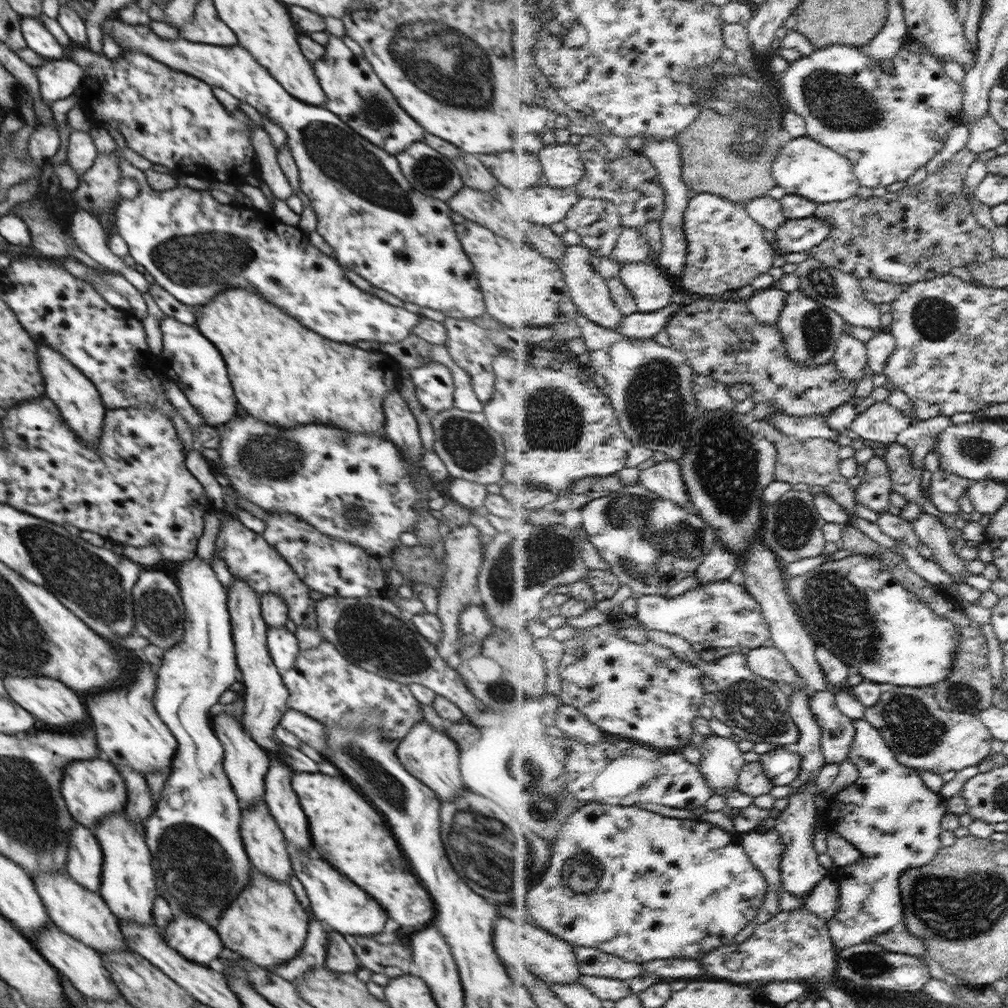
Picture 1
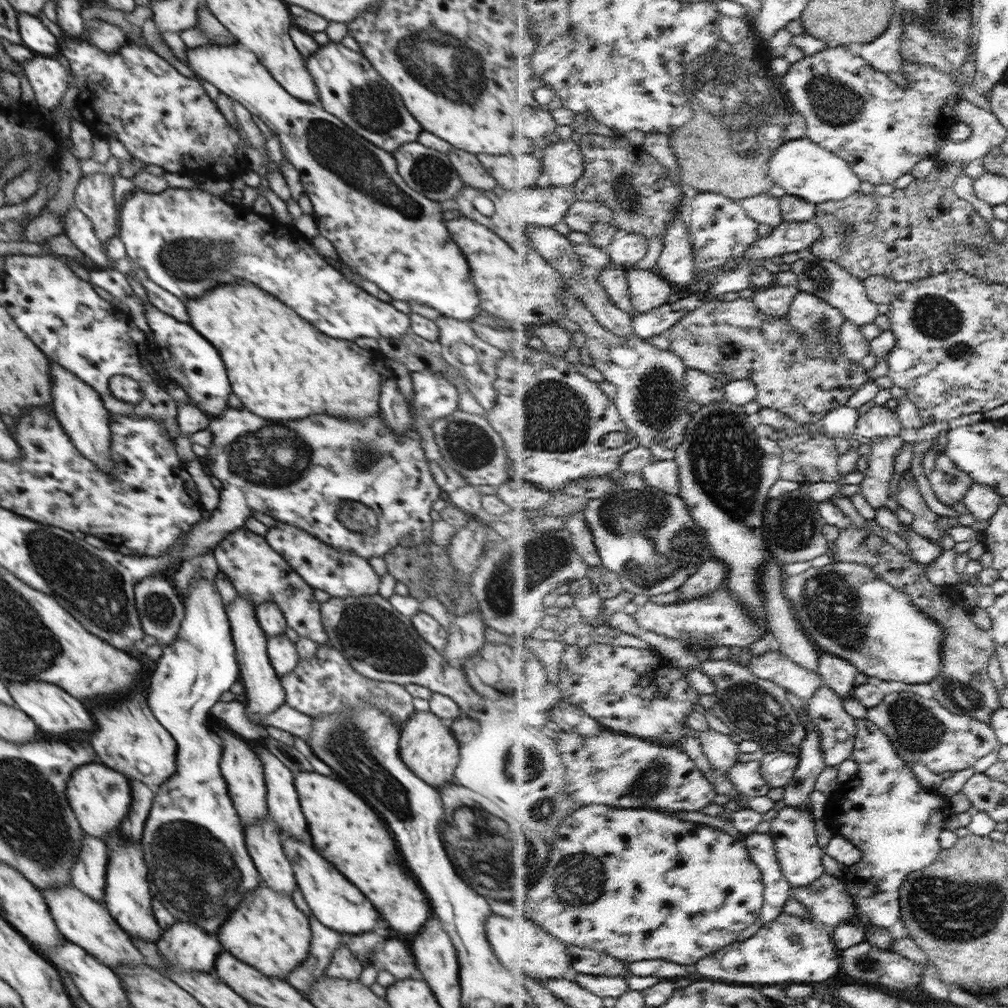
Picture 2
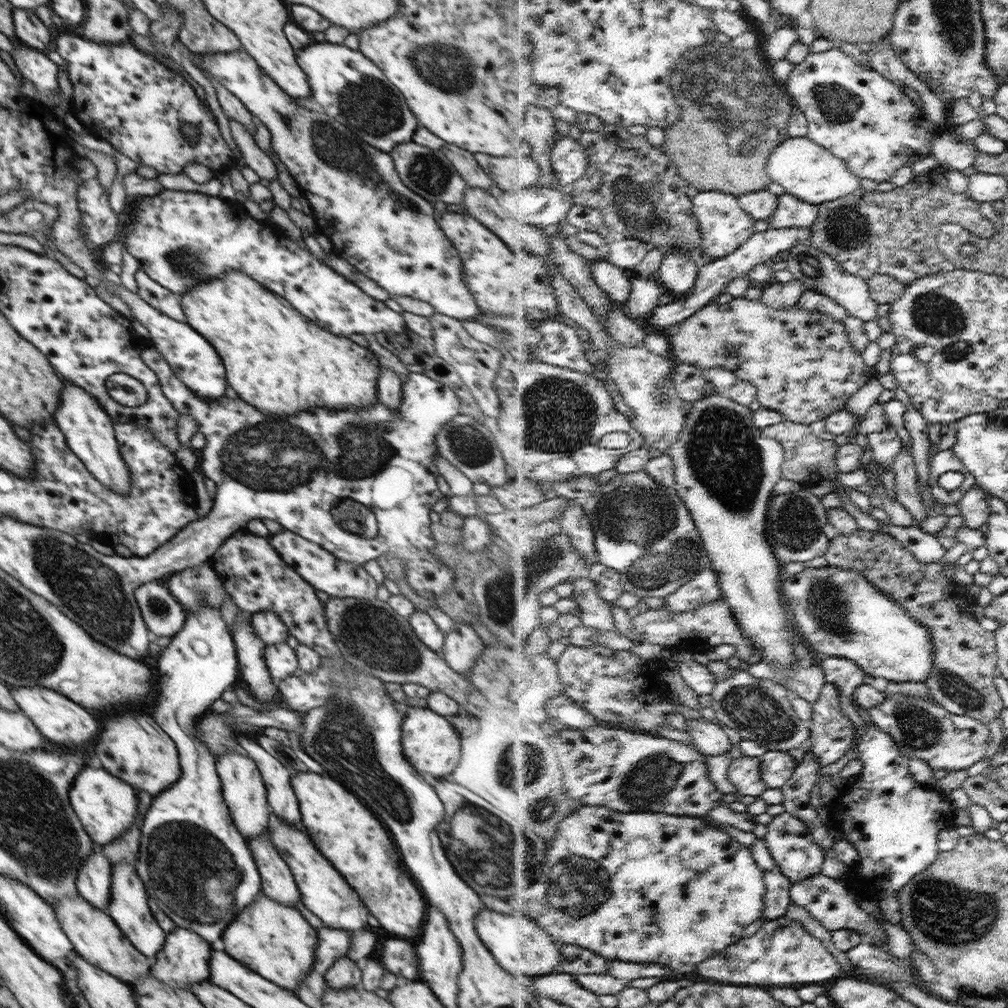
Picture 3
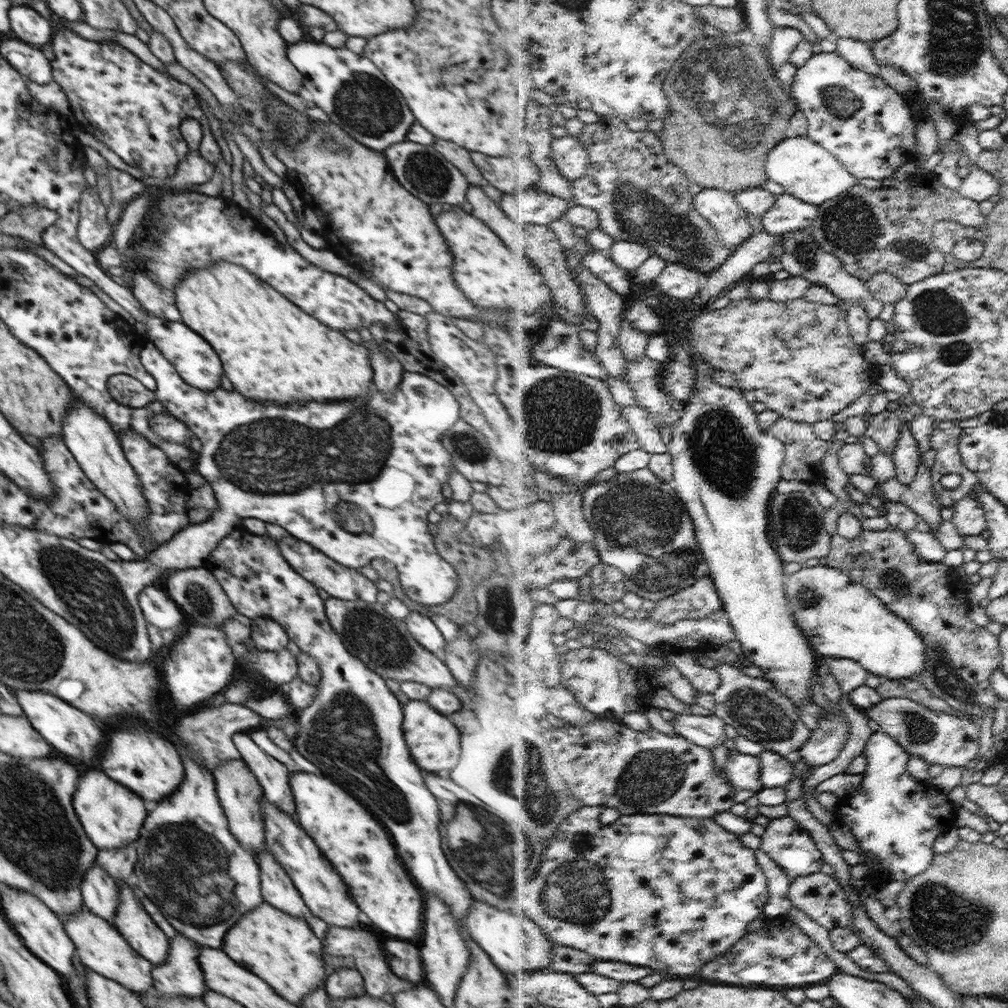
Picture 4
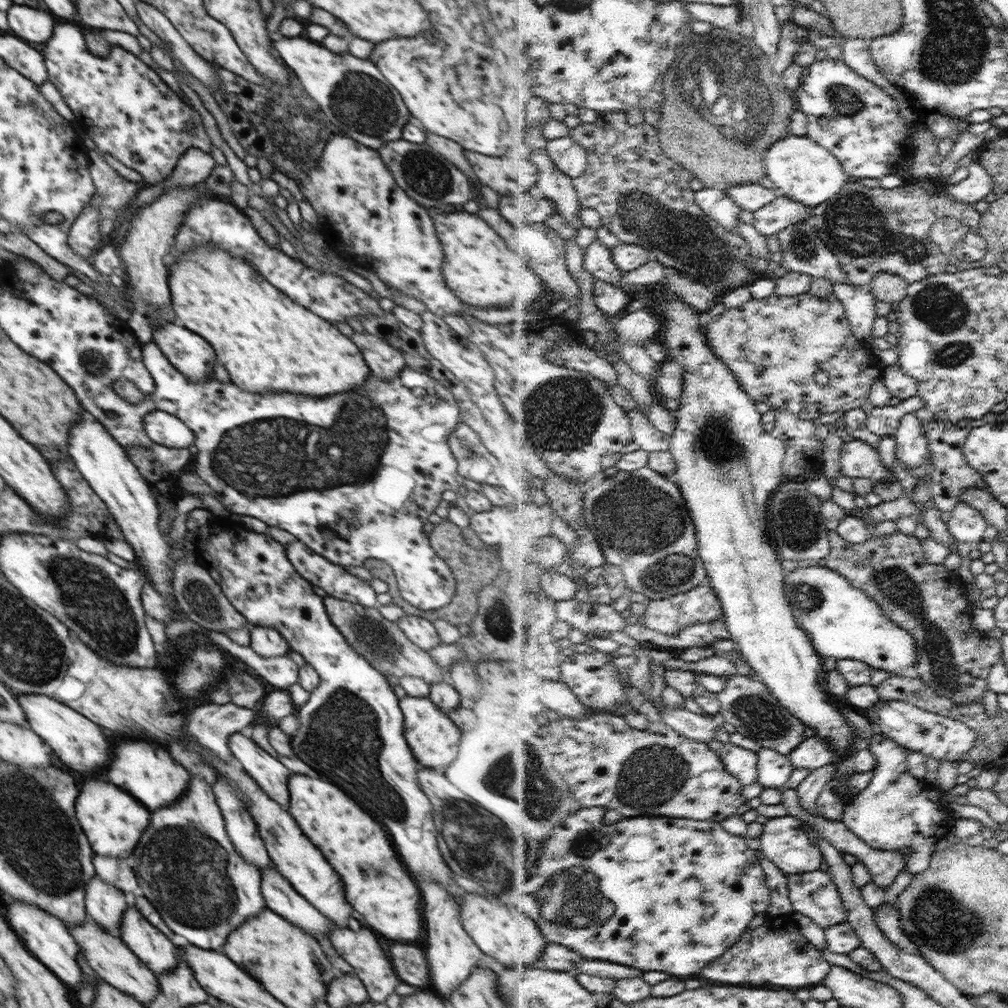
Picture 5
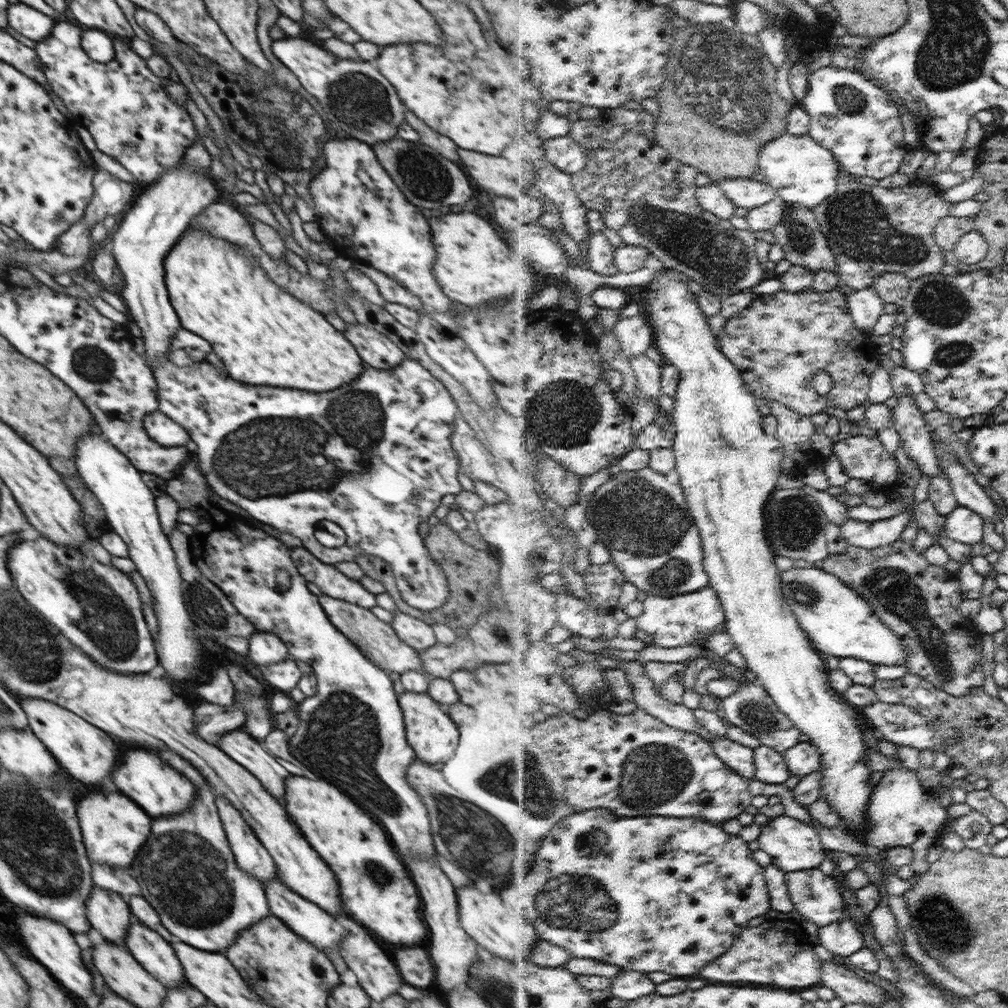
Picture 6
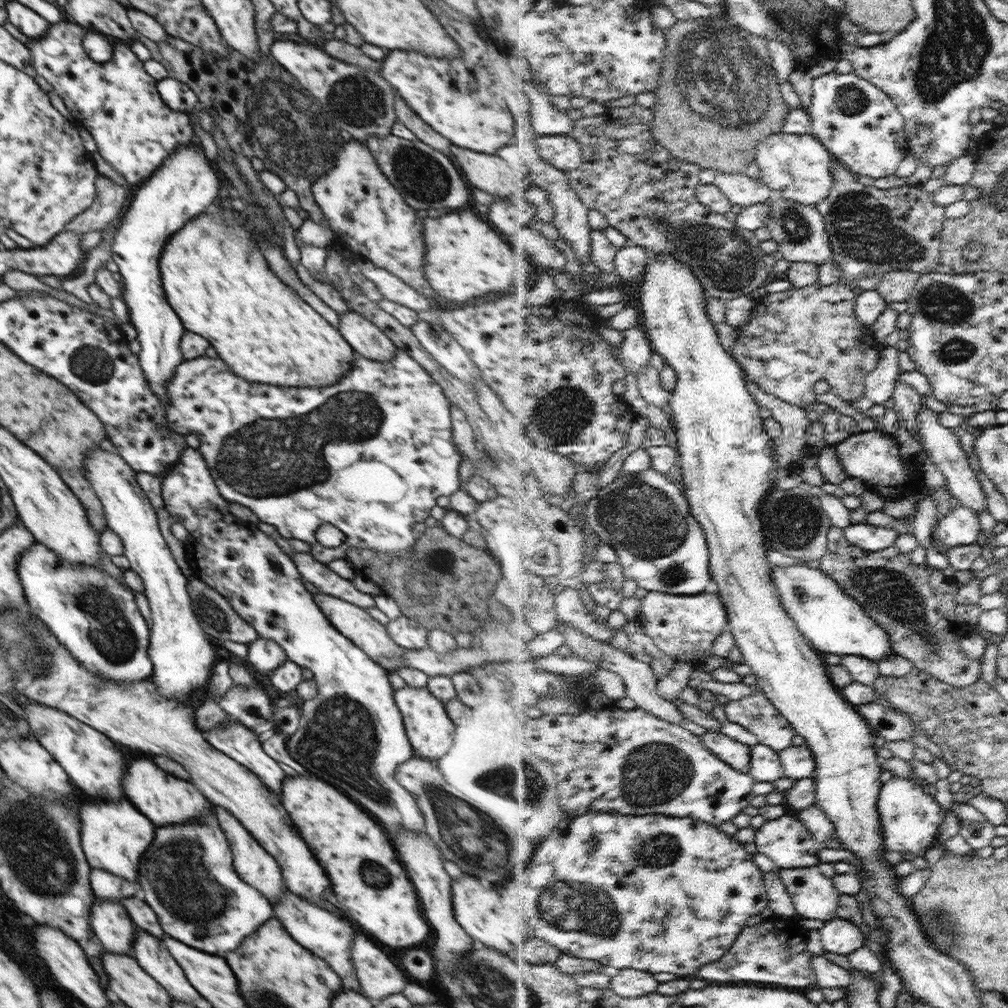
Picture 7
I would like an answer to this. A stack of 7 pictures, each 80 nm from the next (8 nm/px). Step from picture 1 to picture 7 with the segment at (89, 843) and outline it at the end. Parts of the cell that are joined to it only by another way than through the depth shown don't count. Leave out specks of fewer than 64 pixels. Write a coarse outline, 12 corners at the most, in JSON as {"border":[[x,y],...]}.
{"border":[[96,898],[89,921],[106,951],[132,956],[121,901]]}

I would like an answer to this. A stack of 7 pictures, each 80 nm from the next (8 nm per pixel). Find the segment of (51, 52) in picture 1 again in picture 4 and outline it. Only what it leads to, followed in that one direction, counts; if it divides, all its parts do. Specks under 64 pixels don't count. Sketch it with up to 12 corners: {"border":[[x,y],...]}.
{"border":[[27,5],[9,10],[11,35],[29,45],[51,42],[50,20]]}

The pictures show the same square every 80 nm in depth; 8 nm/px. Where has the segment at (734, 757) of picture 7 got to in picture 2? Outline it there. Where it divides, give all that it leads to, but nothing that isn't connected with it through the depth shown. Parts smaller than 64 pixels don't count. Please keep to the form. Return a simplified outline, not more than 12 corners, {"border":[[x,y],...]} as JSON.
{"border":[[763,761],[739,762],[728,776],[750,801],[773,786]]}

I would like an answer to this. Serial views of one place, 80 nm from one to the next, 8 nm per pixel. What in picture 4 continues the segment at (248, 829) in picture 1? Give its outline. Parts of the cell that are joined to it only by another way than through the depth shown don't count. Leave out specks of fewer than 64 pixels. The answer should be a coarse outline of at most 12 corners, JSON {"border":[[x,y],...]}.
{"border":[[266,848],[259,869],[264,901],[282,912],[313,914],[290,875]]}

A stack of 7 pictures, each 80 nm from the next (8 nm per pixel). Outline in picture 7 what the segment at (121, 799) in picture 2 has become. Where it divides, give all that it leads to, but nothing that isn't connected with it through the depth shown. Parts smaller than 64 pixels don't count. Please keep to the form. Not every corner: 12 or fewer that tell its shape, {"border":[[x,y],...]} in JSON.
{"border":[[126,798],[78,811],[91,868],[136,883],[155,824]]}

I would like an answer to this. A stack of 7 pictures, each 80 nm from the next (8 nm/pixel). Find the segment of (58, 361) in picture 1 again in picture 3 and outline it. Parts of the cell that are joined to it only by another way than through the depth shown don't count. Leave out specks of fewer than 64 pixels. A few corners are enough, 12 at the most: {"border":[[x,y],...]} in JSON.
{"border":[[62,379],[55,422],[104,486],[130,490],[114,422],[94,395]]}

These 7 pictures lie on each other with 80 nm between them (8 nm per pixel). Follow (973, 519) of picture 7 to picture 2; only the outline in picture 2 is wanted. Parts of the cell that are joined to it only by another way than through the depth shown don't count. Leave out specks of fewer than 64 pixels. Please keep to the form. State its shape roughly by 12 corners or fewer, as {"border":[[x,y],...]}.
{"border":[[973,482],[961,502],[976,520],[988,520],[1002,496]]}

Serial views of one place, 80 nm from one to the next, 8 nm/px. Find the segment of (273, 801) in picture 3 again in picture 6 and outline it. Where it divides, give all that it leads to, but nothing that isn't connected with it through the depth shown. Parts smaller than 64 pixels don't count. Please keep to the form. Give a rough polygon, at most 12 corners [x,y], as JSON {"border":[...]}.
{"border":[[241,728],[216,746],[284,802],[291,774]]}

